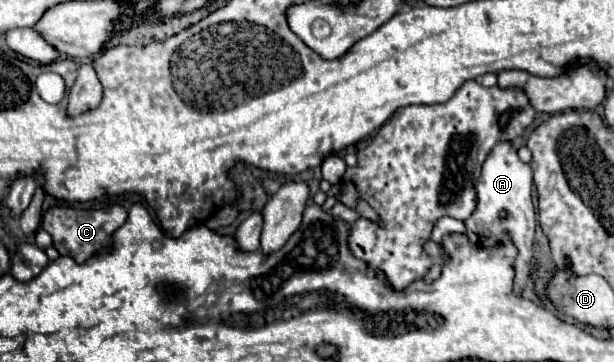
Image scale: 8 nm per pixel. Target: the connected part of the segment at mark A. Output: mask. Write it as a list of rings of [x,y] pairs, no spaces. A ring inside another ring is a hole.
[[[499,141],[489,157],[485,159],[481,167],[481,177],[477,179],[477,211],[465,221],[467,235],[471,243],[493,247],[495,243],[501,243],[503,239],[511,239],[517,249],[519,257],[515,261],[515,291],[521,293],[525,289],[525,283],[529,279],[529,265],[533,259],[533,239],[535,239],[535,209],[533,209],[533,169],[529,163],[523,163],[517,157],[517,151],[513,149],[511,141]],[[499,211],[507,211],[505,219],[499,219]]]

